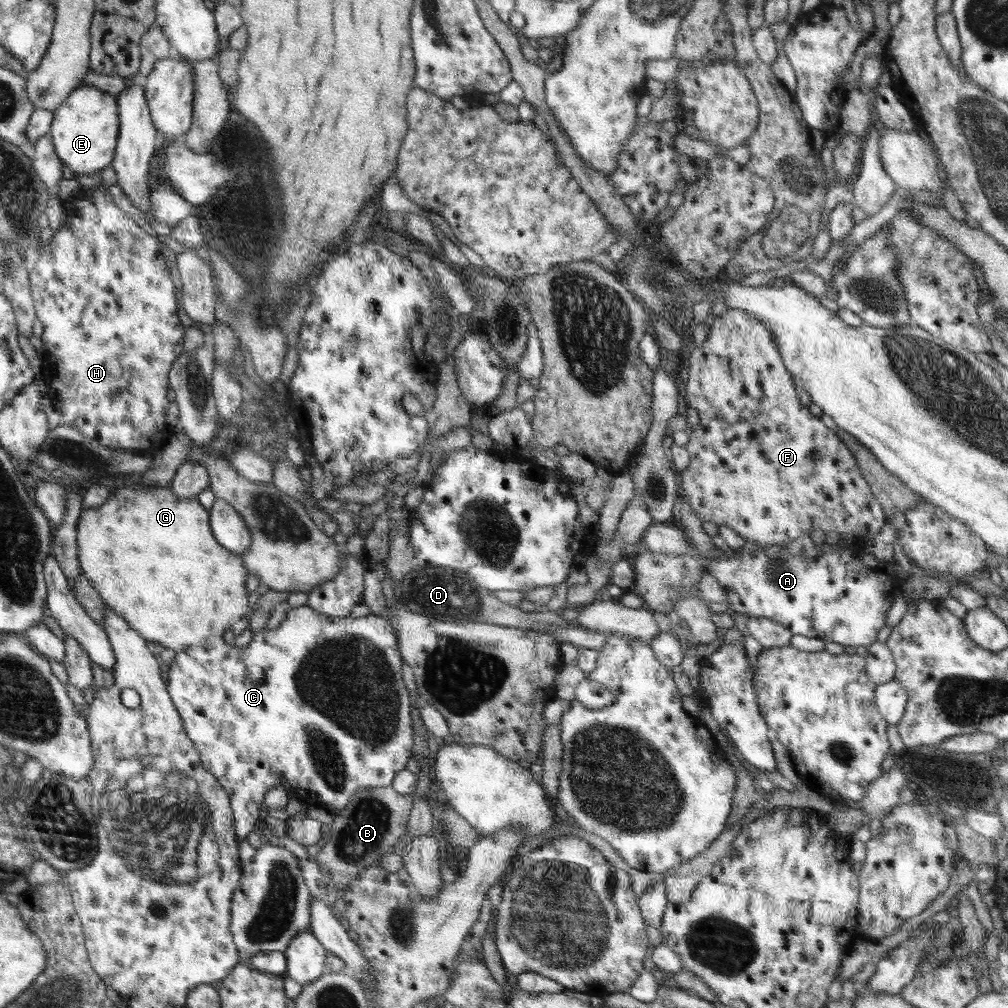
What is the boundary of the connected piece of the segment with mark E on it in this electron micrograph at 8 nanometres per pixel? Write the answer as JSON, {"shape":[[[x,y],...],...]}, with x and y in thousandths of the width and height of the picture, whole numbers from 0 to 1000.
{"shape":[[[94,85],[77,86],[53,111],[53,124],[48,133],[52,137],[56,155],[74,175],[97,172],[115,155],[116,140],[119,138],[115,97]]]}

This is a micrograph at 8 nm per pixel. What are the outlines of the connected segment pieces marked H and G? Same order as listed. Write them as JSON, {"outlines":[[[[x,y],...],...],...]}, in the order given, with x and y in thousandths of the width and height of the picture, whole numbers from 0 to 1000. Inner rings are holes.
{"outlines":[[[[101,184],[89,188],[80,188],[76,193],[63,199],[59,205],[62,208],[63,220],[54,230],[52,238],[39,250],[39,257],[29,270],[29,283],[31,295],[38,317],[43,321],[41,337],[46,345],[43,350],[43,373],[46,378],[46,386],[50,388],[52,397],[56,399],[57,406],[63,413],[65,422],[76,425],[84,434],[94,437],[97,440],[111,445],[136,447],[145,444],[161,445],[171,434],[171,427],[165,421],[165,405],[167,405],[167,373],[172,360],[181,349],[181,337],[184,337],[183,323],[177,317],[175,308],[175,292],[173,281],[169,280],[169,272],[165,268],[165,258],[159,250],[159,244],[155,236],[147,234],[143,228],[123,208],[119,208],[106,187]]],[[[169,483],[121,484],[108,492],[103,500],[93,504],[82,504],[78,510],[75,526],[76,553],[81,570],[89,575],[102,599],[123,613],[128,621],[145,635],[155,637],[161,642],[175,647],[179,643],[188,643],[194,639],[203,638],[210,631],[220,633],[220,629],[226,621],[230,621],[232,617],[238,616],[240,612],[246,611],[250,607],[246,601],[245,586],[242,585],[244,564],[239,551],[216,540],[214,533],[210,532],[211,526],[208,526],[208,522],[206,522],[206,508],[204,508],[204,504],[200,504],[196,500],[195,494],[177,493]]]]}

